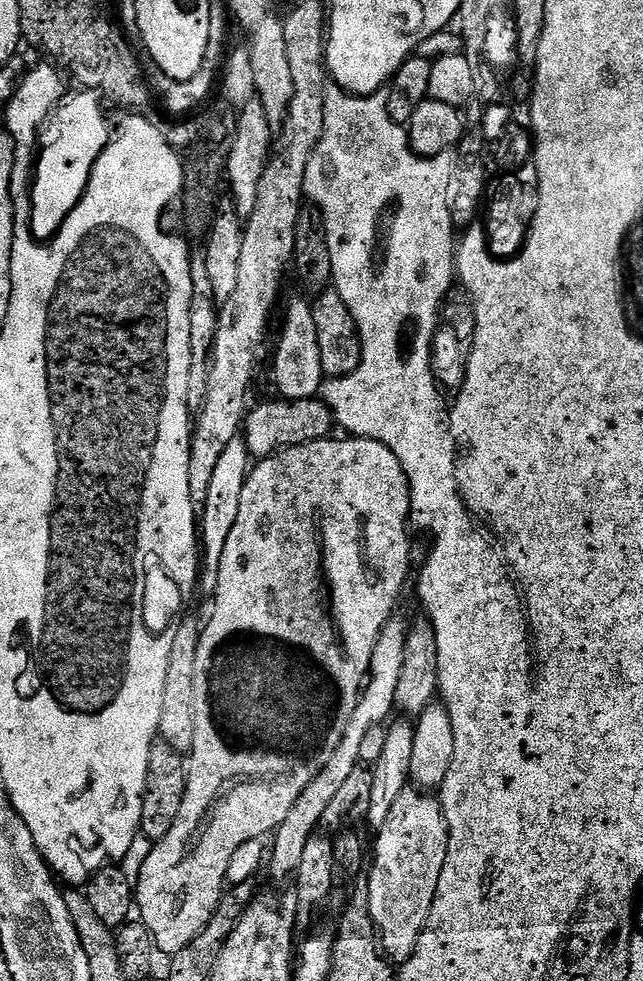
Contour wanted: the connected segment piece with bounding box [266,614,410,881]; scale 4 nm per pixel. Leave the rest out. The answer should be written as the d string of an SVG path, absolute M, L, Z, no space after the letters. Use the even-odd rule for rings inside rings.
M397 614L382 630L378 638L378 646L374 648L374 658L370 660L368 679L364 685L364 691L360 694L360 701L352 715L352 721L346 726L346 734L330 762L310 782L294 804L294 810L286 814L286 822L276 829L274 839L270 844L270 859L266 864L266 872L269 872L276 880L291 881L295 877L298 865L302 862L302 850L306 850L306 842L310 842L312 836L317 835L321 827L326 810L330 807L330 801L338 794L338 789L354 774L356 768L361 767L359 754L361 753L361 741L364 740L370 728L383 725L393 715L396 708L396 691L398 690L398 677L402 675L402 661L406 659L406 642L408 641L409 621Z

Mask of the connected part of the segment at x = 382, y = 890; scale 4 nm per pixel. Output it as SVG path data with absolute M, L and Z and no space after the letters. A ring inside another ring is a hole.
M410 786L398 796L398 802L394 802L389 817L375 835L374 868L369 869L366 878L371 916L375 920L377 935L380 937L385 955L395 963L403 964L413 956L417 948L418 938L425 928L437 894L438 880L448 853L448 824L444 820L444 810L440 806L439 799L435 795L425 794Z

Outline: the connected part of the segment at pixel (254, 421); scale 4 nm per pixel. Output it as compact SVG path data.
M275 398L249 411L242 429L242 437L252 458L275 456L286 448L309 444L315 440L326 440L333 435L334 417L323 399L285 400Z

